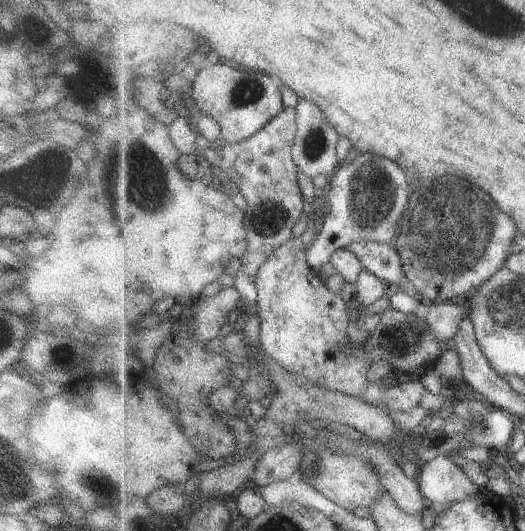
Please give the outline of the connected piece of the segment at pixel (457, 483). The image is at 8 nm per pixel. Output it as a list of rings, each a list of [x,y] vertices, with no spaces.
[[[439,456],[426,462],[419,473],[421,491],[432,502],[451,505],[455,501],[467,501],[469,497],[483,493],[485,487],[477,485],[449,456]]]

